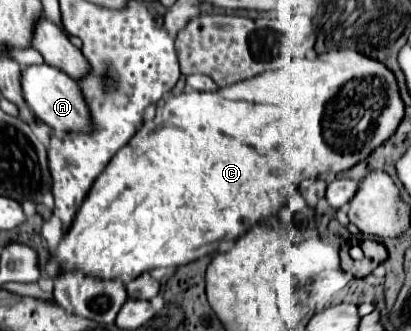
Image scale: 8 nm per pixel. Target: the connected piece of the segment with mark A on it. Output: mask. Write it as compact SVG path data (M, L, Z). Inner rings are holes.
M48 63L28 65L22 71L20 87L22 87L26 105L34 111L34 115L42 123L50 125L52 131L62 133L62 131L88 131L90 129L90 115L88 115L84 97L80 93L80 85L64 71L60 71Z

